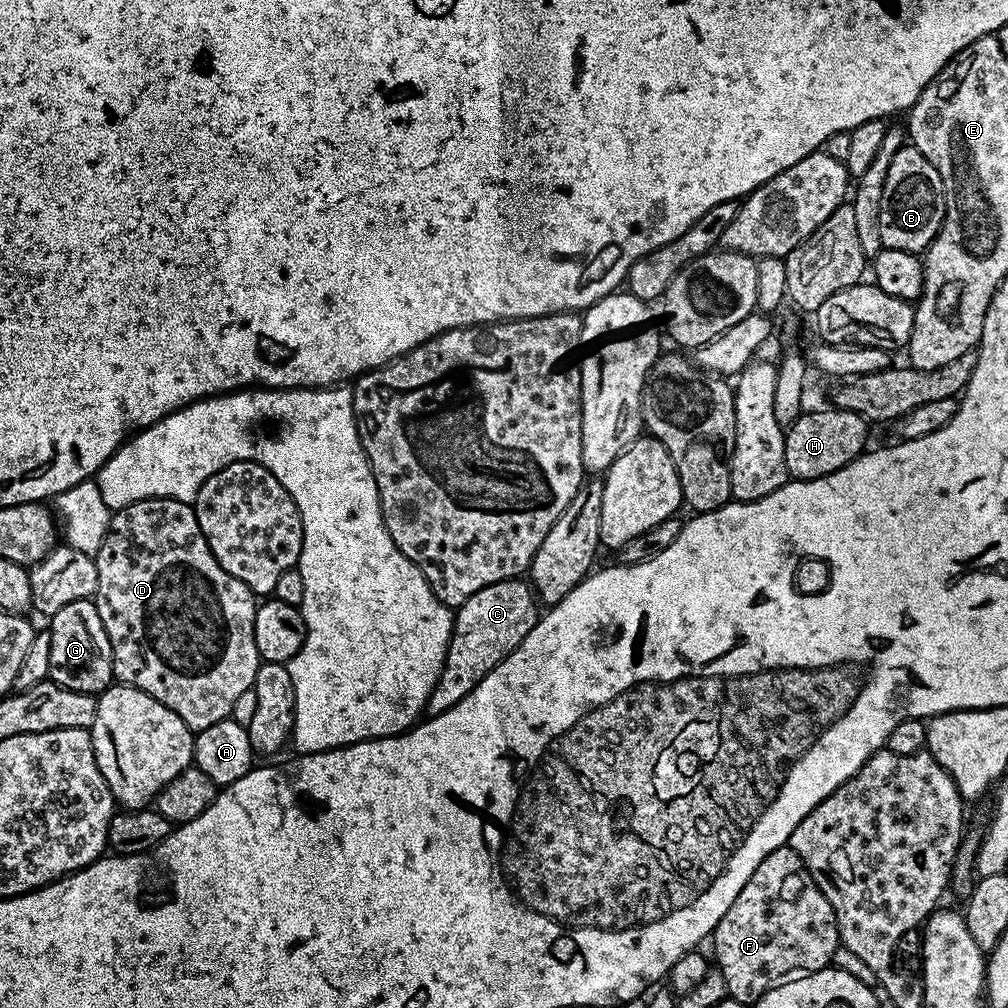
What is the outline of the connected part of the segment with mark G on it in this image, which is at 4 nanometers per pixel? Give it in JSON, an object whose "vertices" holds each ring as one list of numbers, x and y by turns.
{"vertices":[[91,599,70,602,50,618,50,670,52,683,75,692,99,694,113,683,112,647]]}

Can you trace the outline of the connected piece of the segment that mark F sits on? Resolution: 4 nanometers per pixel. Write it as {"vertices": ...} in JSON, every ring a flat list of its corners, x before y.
{"vertices":[[787,846,771,852,760,863,758,870,750,874,738,898,734,898,730,910,722,914,718,926,712,931,711,944,716,951,715,967,719,968,722,978,726,978,729,997,746,1006,755,1005,762,994,793,974,817,972,819,968,829,967,837,948,841,947,840,931,836,928,836,915,830,902,824,897,822,890,818,890,802,858,798,858,796,851]]}

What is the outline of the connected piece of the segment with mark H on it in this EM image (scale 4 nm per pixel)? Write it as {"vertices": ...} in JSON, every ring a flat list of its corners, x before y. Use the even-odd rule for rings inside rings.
{"vertices":[[825,406,817,412,805,411,793,424,787,425,784,434,784,465,793,480,822,478,865,451,869,421,850,410]]}

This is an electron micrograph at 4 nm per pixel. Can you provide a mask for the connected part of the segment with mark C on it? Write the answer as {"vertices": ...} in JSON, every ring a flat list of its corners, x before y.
{"vertices":[[513,578,478,590,462,607,455,609,452,621,452,637,448,643,448,653,440,671,438,682,428,698,428,716,437,716,453,708,498,662,502,662,535,626,538,619,538,597,531,583]]}

